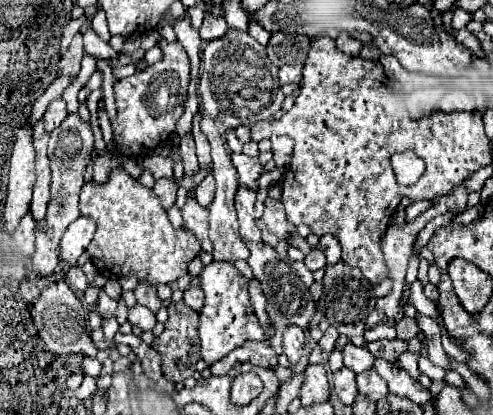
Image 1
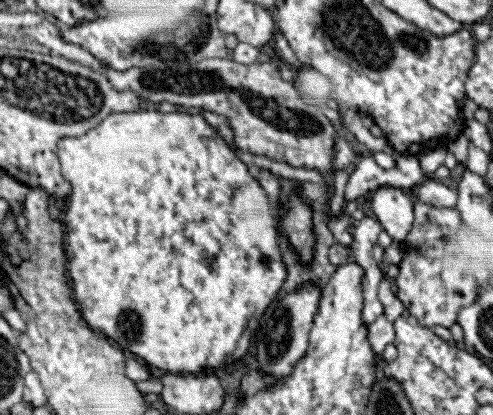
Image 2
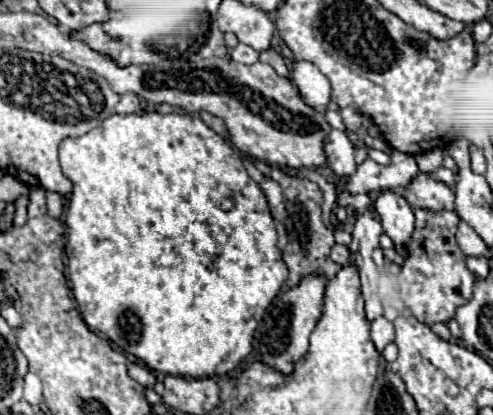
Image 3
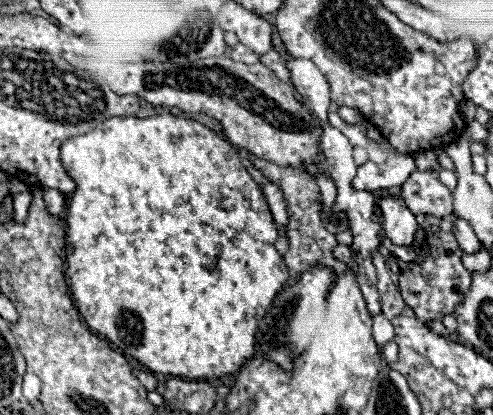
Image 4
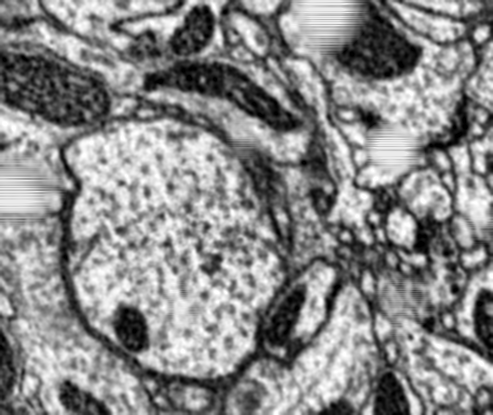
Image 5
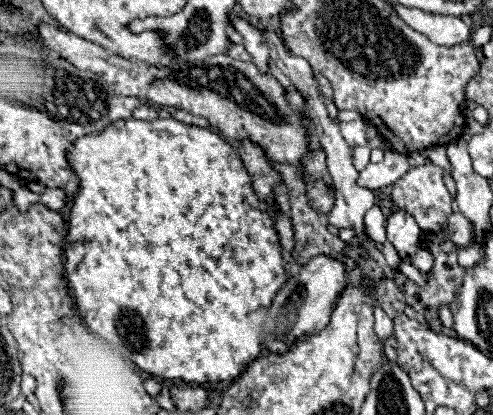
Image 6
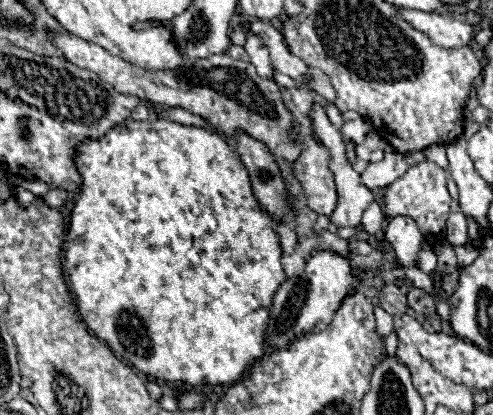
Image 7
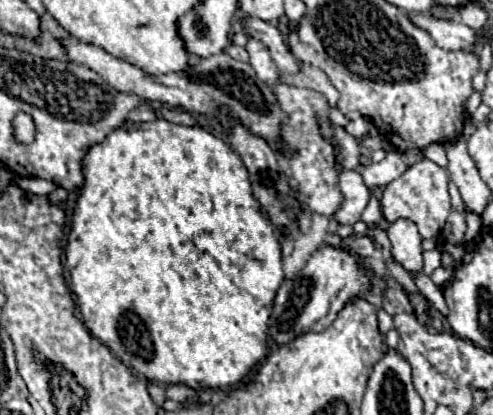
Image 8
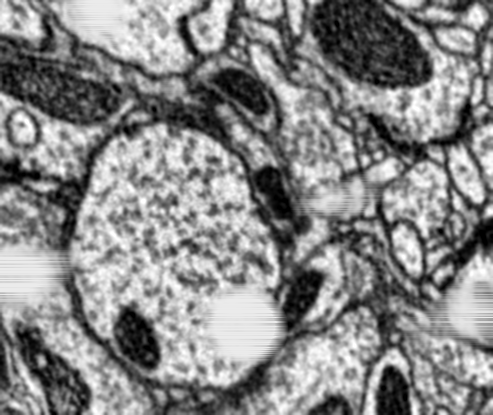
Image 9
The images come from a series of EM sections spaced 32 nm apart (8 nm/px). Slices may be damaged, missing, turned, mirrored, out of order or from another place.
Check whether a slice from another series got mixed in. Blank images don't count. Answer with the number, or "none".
1

